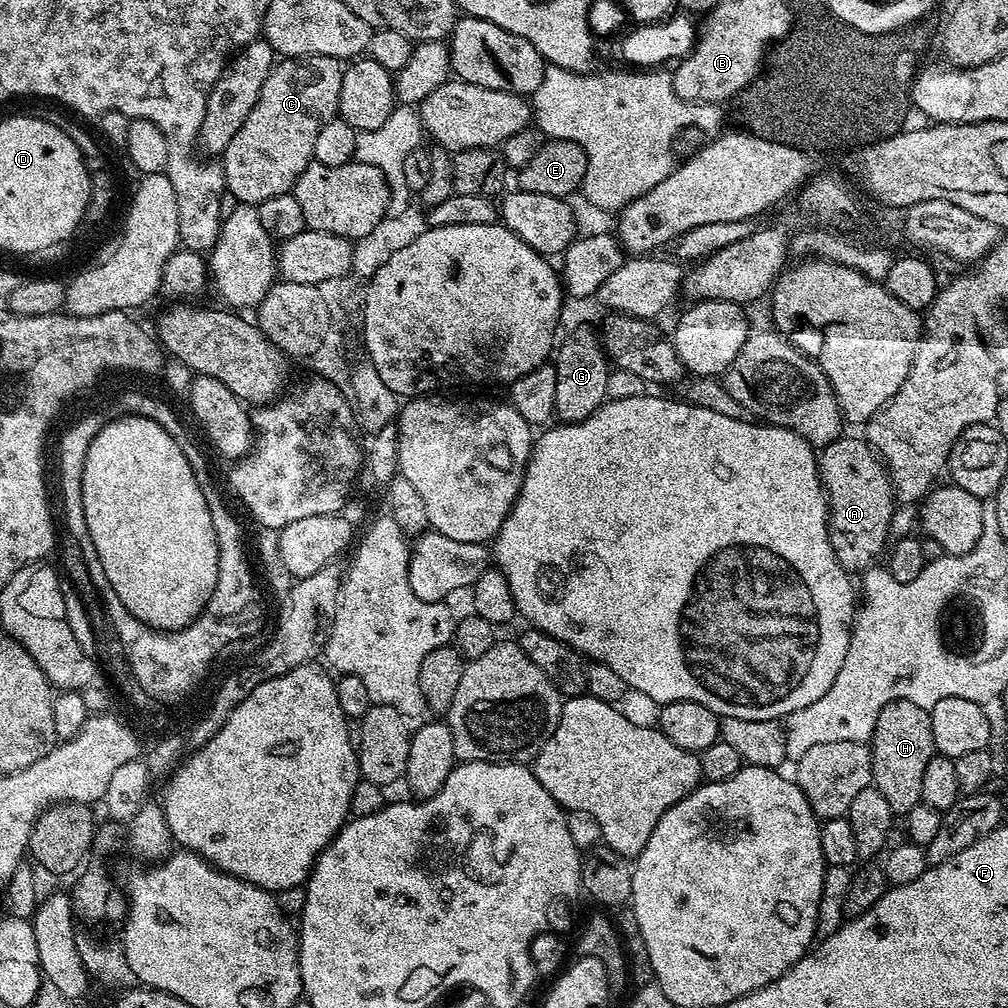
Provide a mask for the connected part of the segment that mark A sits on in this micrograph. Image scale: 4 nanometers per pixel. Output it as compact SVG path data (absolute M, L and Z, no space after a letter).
M841 435L840 439L824 447L818 456L818 467L820 482L824 485L828 501L828 537L832 543L832 549L845 572L860 574L875 561L872 559L880 551L881 553L885 551L890 540L889 528L892 512L898 507L898 500L894 495L893 477L882 463L881 457L863 439L855 440L854 437L848 435Z

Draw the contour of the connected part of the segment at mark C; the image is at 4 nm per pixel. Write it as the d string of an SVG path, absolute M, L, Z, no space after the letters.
M294 56L273 63L272 73L266 78L266 82L262 82L254 110L250 110L246 122L238 130L238 134L230 138L222 154L224 187L227 192L234 194L239 203L255 206L266 202L266 198L274 198L295 189L296 179L313 163L318 130L322 130L326 122L337 119L343 73L341 61L335 60L333 56Z

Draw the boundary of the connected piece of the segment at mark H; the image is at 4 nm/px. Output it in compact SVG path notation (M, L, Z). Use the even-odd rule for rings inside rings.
M905 700L890 702L878 714L872 731L870 747L872 749L872 784L882 794L882 798L886 798L886 802L890 802L893 817L903 818L908 815L910 810L914 810L914 806L922 803L922 773L925 772L930 758L937 755L929 709L914 706L914 702Z

